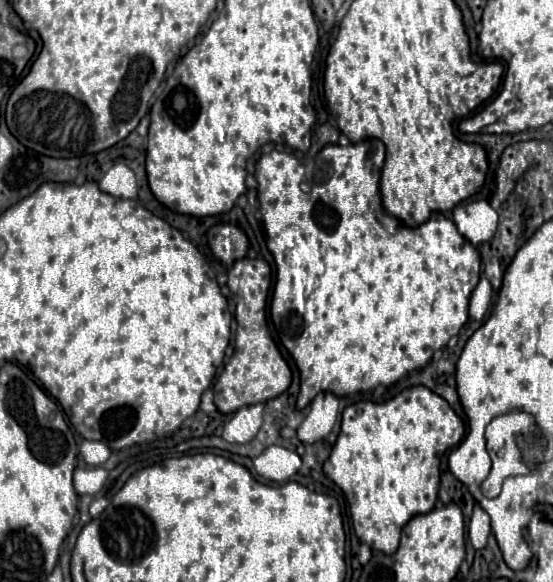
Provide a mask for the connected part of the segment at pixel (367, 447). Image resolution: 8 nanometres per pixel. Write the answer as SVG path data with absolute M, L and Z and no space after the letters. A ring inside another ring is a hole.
M424 386L408 388L384 404L358 402L344 410L338 440L330 458L324 462L324 474L346 494L354 532L362 544L368 544L376 552L396 552L404 524L408 524L416 512L430 512L436 506L440 460L448 448L462 440L462 436L462 420L454 414L446 400Z

